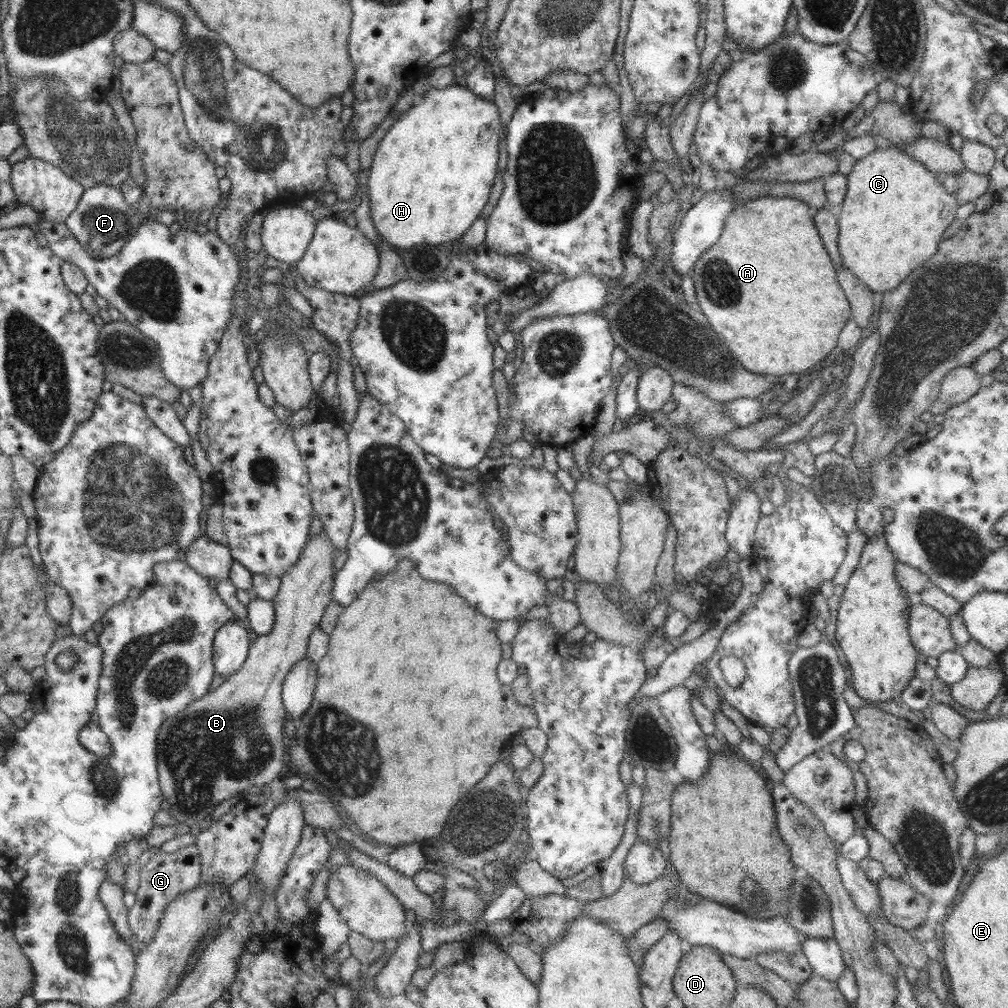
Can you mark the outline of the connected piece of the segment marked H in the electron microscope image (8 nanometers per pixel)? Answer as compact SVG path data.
M458 81L448 87L431 88L422 99L402 113L382 138L368 176L370 216L378 235L392 246L442 245L455 242L481 216L497 178L501 133L498 107L480 99Z

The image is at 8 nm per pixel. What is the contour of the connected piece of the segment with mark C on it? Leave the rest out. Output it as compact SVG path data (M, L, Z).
M879 147L876 151L857 160L847 176L847 191L837 210L840 234L838 250L844 258L844 266L874 292L893 291L918 266L922 266L939 250L942 233L954 225L959 200L942 187L942 180L926 169L924 164L896 147Z

